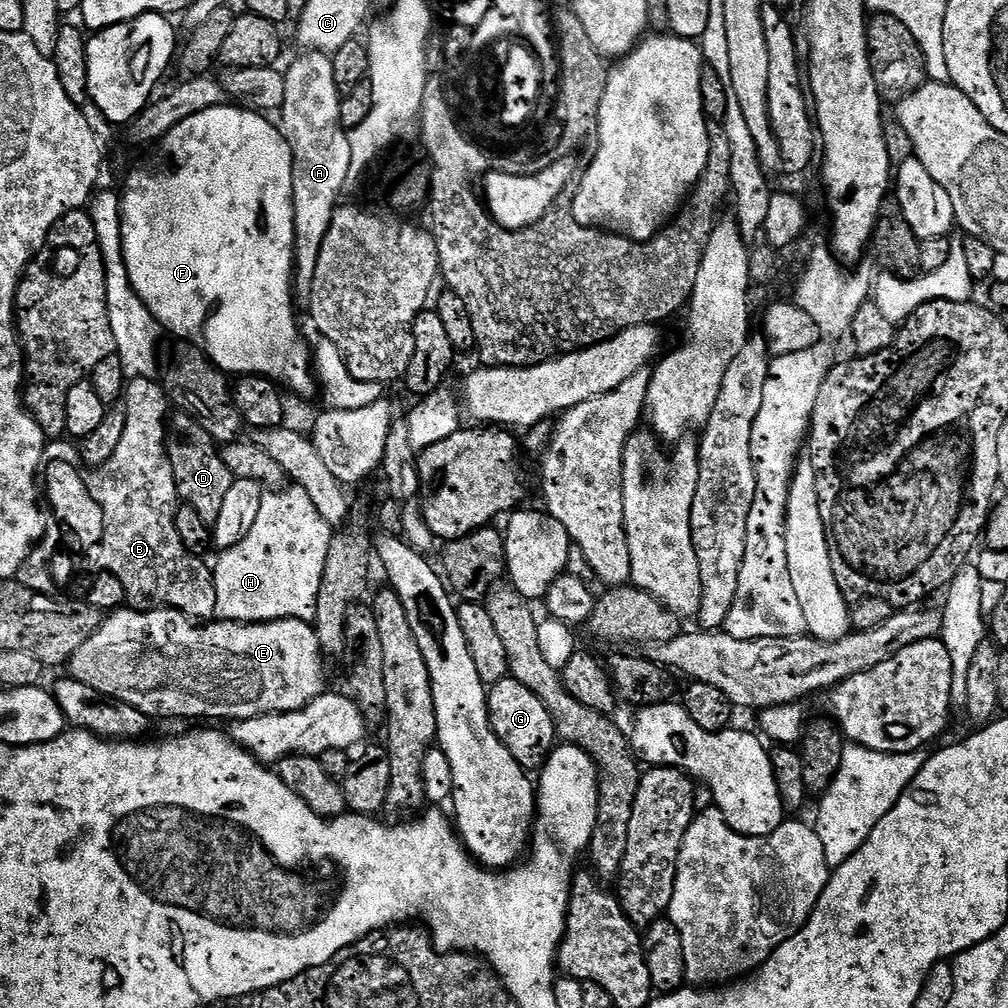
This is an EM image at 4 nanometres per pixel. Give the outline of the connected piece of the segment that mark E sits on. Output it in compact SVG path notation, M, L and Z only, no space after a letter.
M125 606L111 614L105 615L100 622L100 629L72 655L66 668L70 670L71 679L78 682L86 682L86 686L94 686L98 694L106 694L115 700L130 702L142 714L153 718L159 716L177 716L180 720L249 720L255 716L272 716L275 712L293 712L302 706L309 704L314 698L323 696L326 691L324 685L324 663L325 657L320 651L320 643L316 637L315 627L306 620L271 620L261 624L243 624L233 620L213 619L211 622L204 622L197 626L189 617L183 616L178 610L173 608L150 608L147 610L137 610L131 606Z

